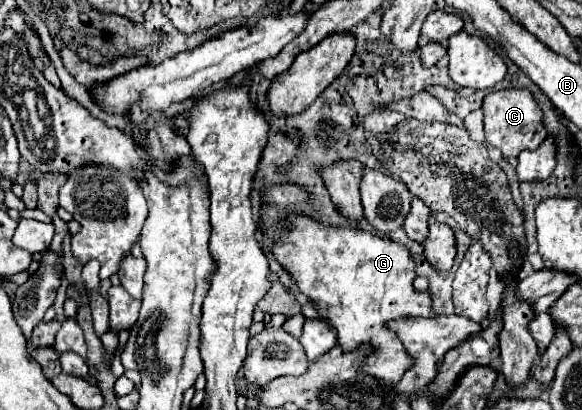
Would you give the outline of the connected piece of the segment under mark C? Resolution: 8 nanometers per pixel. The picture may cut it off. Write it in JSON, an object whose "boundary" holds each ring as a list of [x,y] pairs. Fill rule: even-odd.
{"boundary":[[[503,89],[495,93],[487,93],[483,99],[483,115],[485,115],[483,119],[485,139],[489,145],[497,147],[505,159],[517,157],[523,149],[535,151],[547,135],[541,123],[541,111],[527,89]]]}

